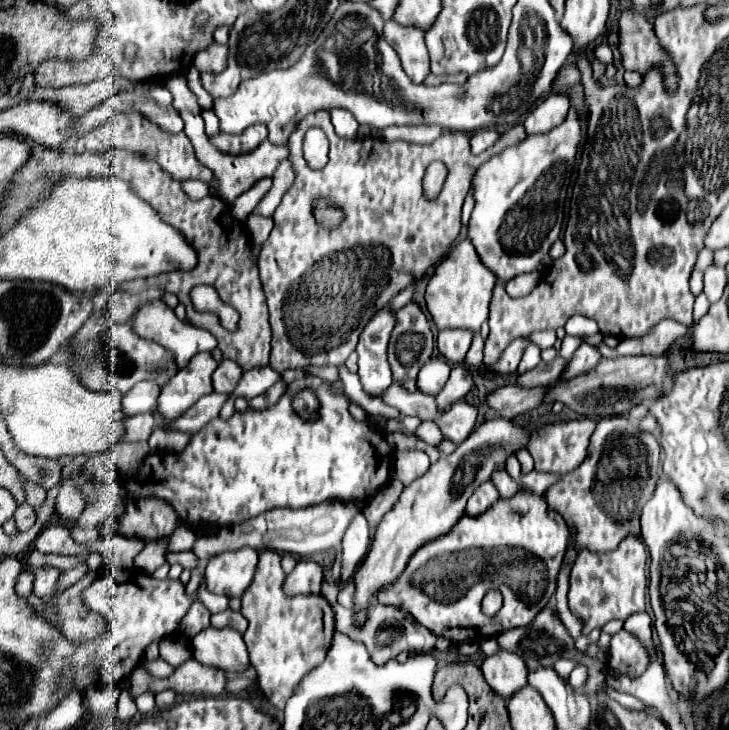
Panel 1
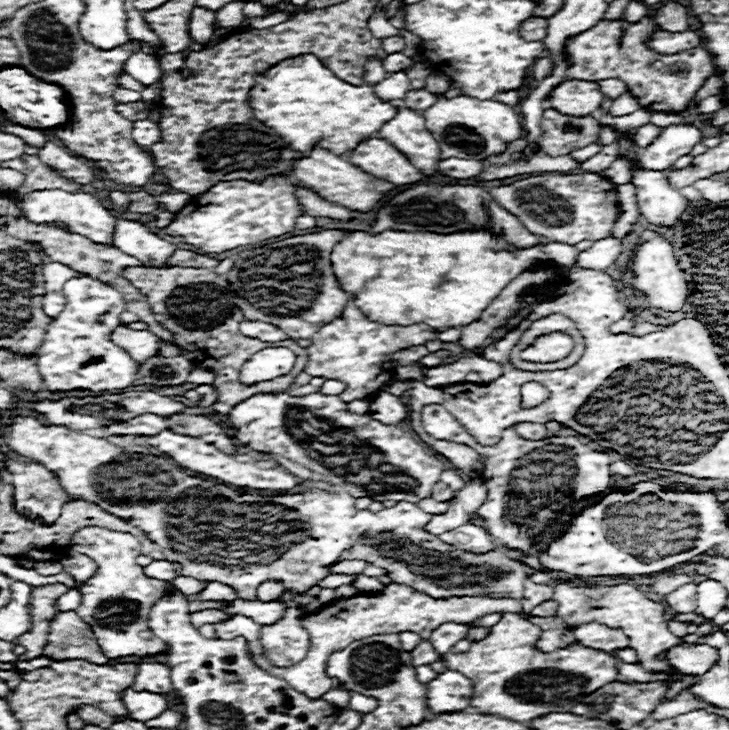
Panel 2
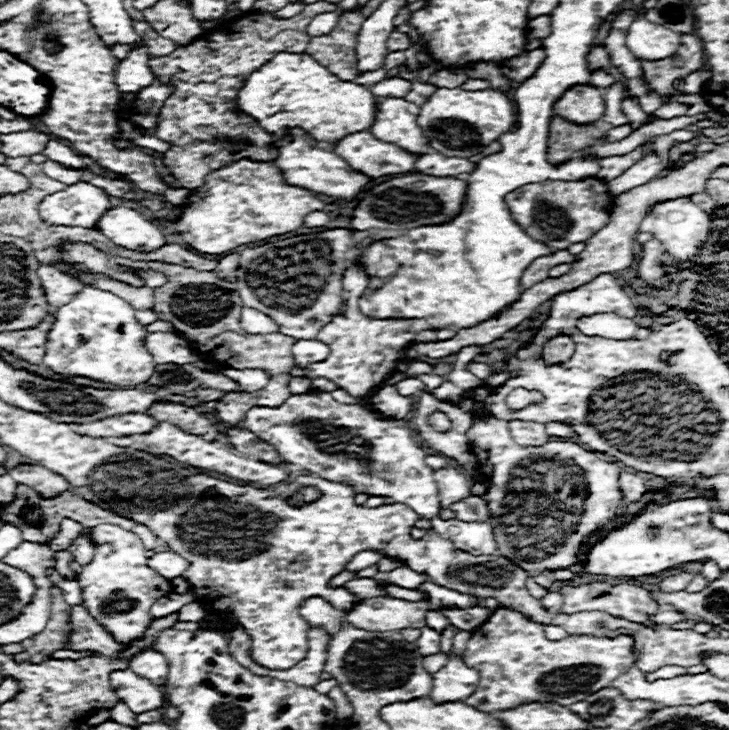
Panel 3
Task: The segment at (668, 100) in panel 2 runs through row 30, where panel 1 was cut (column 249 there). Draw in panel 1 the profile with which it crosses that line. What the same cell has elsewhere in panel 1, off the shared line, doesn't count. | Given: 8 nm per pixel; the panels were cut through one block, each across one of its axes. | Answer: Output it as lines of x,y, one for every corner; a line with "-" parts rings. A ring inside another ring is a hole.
260,550
254,584
242,594
240,610
248,620
244,640
254,640
256,660
272,662
272,700
282,700
282,710
304,674
324,660
334,636
334,610
328,600
324,596
288,598
282,592
284,578
286,574
280,568
280,554
274,550

